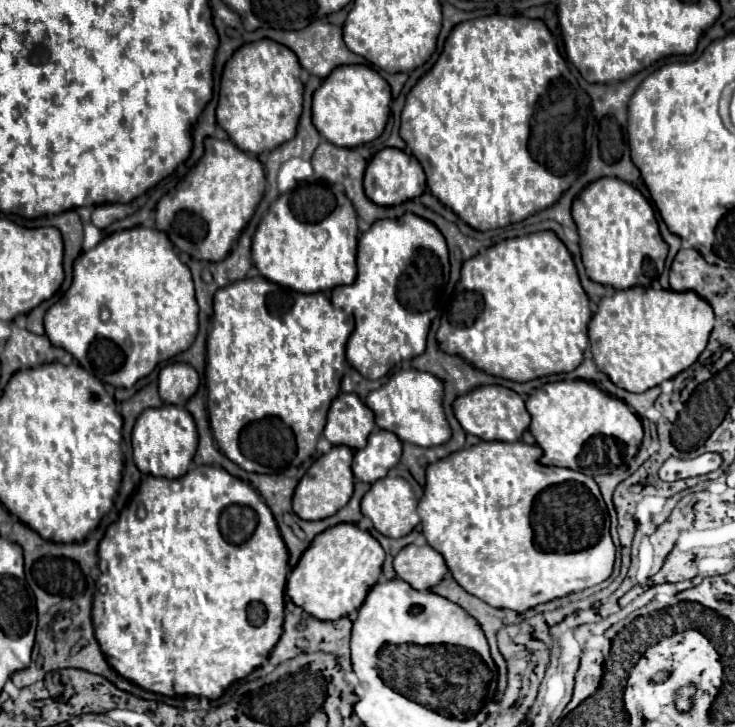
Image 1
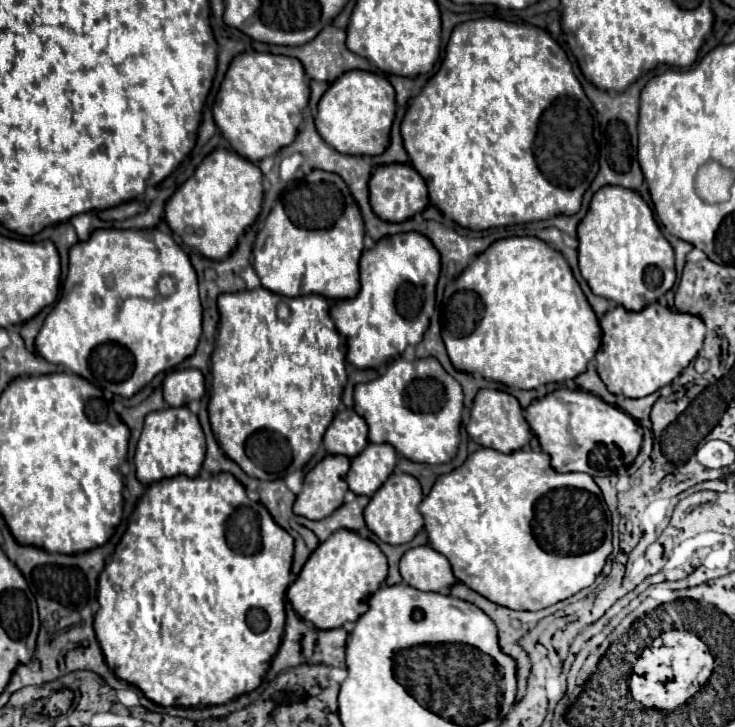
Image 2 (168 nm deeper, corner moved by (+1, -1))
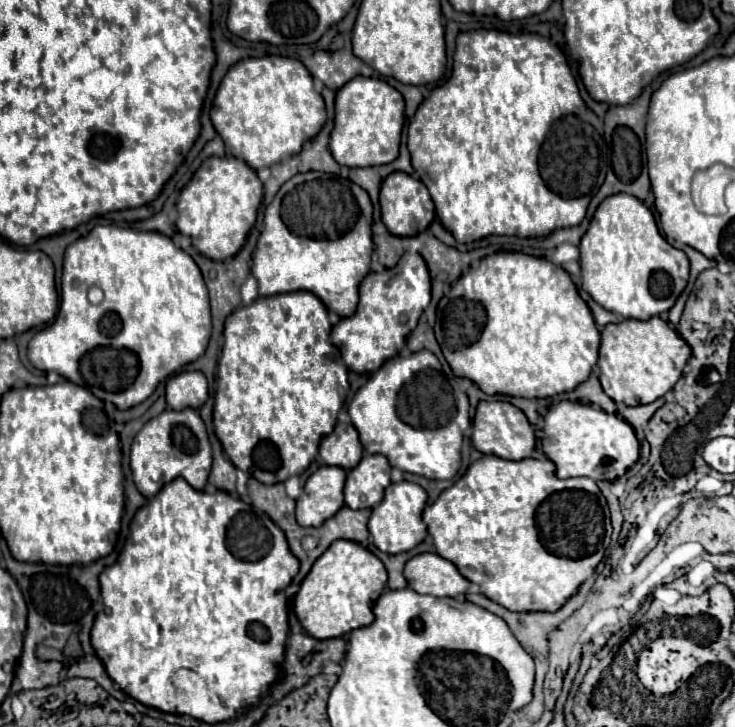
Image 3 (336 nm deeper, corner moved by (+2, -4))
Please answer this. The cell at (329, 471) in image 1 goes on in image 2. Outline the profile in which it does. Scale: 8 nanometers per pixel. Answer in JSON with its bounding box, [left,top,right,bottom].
[293,455,349,519]

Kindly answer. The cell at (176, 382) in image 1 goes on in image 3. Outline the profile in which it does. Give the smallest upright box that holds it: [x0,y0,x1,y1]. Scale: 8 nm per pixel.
[166,372,208,410]

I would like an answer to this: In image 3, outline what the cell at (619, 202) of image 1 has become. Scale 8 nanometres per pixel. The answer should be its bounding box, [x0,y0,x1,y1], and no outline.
[580,194,688,320]

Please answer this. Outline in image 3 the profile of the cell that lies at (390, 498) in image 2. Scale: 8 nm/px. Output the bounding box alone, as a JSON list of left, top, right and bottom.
[368,482,426,554]

